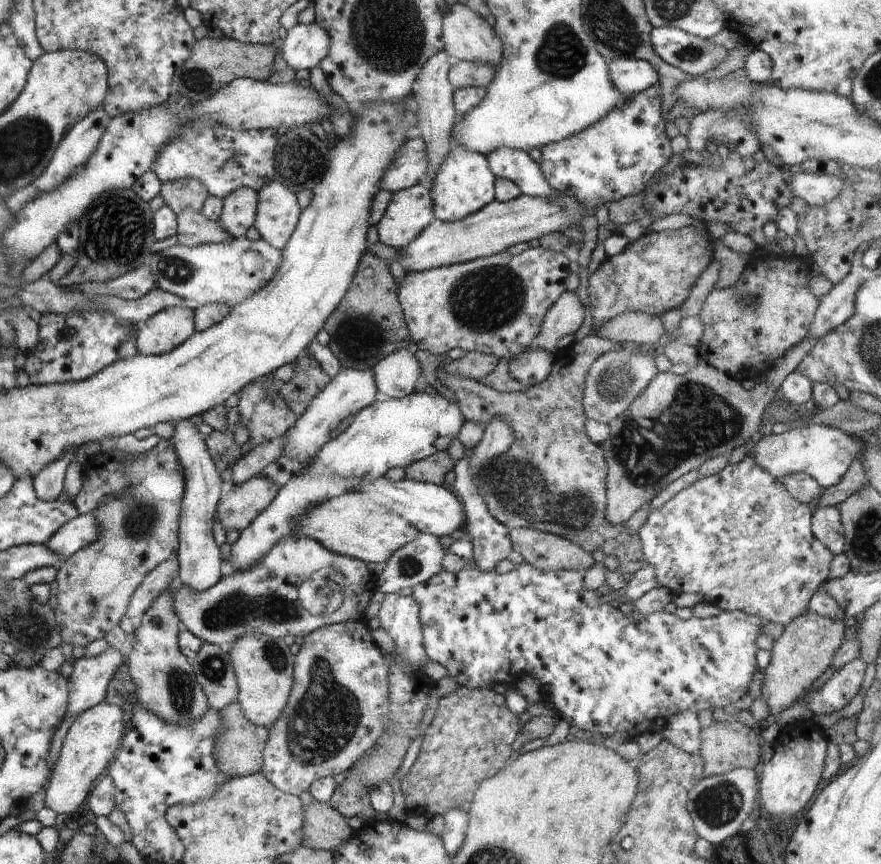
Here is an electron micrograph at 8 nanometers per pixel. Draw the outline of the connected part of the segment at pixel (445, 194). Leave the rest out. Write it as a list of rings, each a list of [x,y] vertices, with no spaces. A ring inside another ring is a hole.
[[[452,144],[434,176],[431,198],[435,218],[441,222],[462,220],[494,201],[495,176],[490,170],[486,156],[474,150],[466,150],[464,146]]]

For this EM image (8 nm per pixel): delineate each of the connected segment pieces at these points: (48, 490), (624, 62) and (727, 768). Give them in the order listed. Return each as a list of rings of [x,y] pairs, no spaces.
[[[68,450],[68,454],[64,454],[64,458],[59,458],[56,462],[52,462],[50,466],[42,469],[33,480],[35,494],[46,502],[52,502],[60,498],[64,490],[64,475],[68,465],[75,461],[76,450]]]
[[[618,58],[607,65],[612,84],[626,98],[659,84],[656,68],[646,60]]]
[[[714,722],[702,727],[700,734],[700,755],[704,760],[703,773],[705,776],[719,775],[738,769],[754,769],[760,760],[760,745],[758,744],[756,728],[749,728],[741,722]]]

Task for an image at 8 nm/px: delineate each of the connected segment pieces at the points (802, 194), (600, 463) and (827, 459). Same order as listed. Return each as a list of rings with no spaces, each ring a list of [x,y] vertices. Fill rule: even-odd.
[[[799,169],[787,171],[787,179],[794,197],[818,208],[832,202],[844,186],[841,177],[807,173]]]
[[[589,334],[580,341],[574,341],[566,348],[558,349],[552,355],[552,370],[544,382],[530,384],[524,392],[501,393],[494,388],[462,376],[448,376],[444,366],[449,359],[438,368],[438,380],[448,386],[458,400],[457,405],[465,420],[470,420],[486,426],[490,420],[500,418],[514,430],[514,442],[506,454],[494,458],[472,480],[476,490],[480,492],[488,512],[507,526],[510,530],[514,527],[541,529],[542,532],[558,534],[586,552],[600,550],[606,556],[614,556],[622,562],[622,548],[628,548],[628,574],[634,574],[647,563],[642,552],[642,544],[638,534],[628,533],[625,524],[610,524],[606,520],[607,503],[607,466],[601,445],[594,444],[586,434],[585,424],[587,416],[582,404],[584,394],[584,380],[588,370],[602,354],[614,350],[617,344],[600,338],[597,334]]]
[[[804,425],[781,434],[757,436],[751,445],[751,455],[758,466],[779,480],[804,473],[814,478],[822,488],[830,488],[842,480],[852,461],[861,457],[865,446],[859,438],[848,436],[836,427]]]

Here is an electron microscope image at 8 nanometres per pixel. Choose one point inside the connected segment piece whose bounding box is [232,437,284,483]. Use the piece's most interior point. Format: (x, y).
(250, 465)

